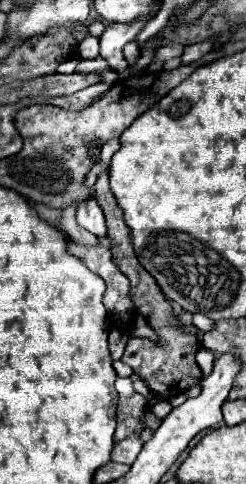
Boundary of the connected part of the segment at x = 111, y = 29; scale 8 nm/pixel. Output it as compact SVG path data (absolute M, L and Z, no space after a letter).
M138 19L138 23L132 25L110 23L100 35L100 55L108 61L110 67L114 67L114 71L118 71L118 67L124 69L124 65L120 65L122 61L126 61L122 55L122 47L136 37L136 33L144 27L144 23L146 19Z

